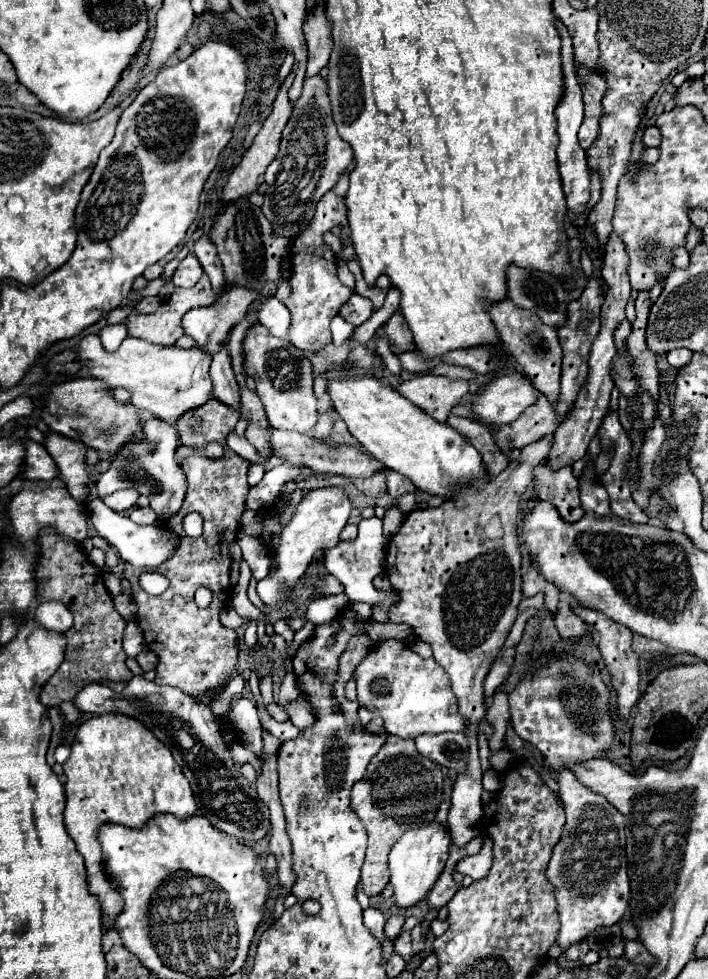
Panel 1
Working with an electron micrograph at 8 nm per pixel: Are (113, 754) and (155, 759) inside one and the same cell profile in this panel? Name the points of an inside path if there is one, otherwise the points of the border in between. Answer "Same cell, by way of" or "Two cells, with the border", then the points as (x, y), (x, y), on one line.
Same cell, by way of (153, 763)

